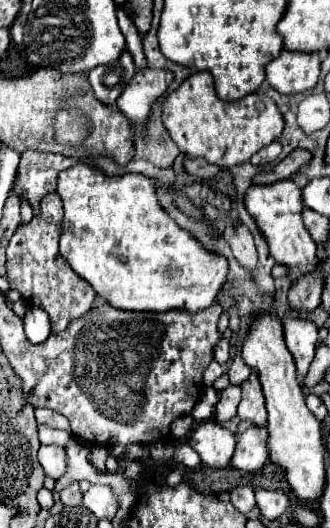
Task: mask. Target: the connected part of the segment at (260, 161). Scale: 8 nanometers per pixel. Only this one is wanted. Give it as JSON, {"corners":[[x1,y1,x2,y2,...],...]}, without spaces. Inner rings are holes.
{"corners":[[274,141,274,143,266,145,264,149,260,149,260,151,258,151,250,161,252,161,252,165,260,167,260,165,266,165,266,163,276,161,276,159,278,159,278,155,280,155,280,151,282,151,282,145,280,145,278,141]]}

